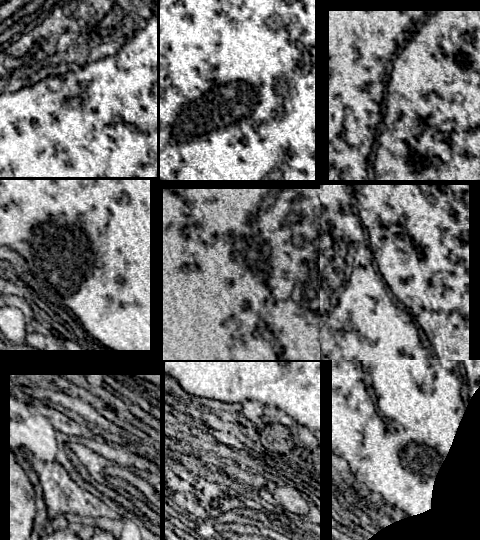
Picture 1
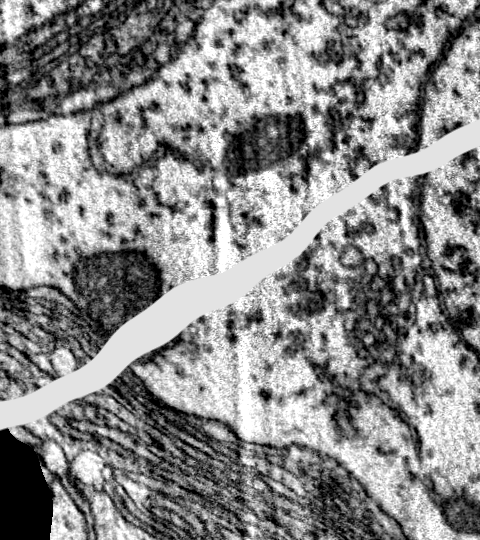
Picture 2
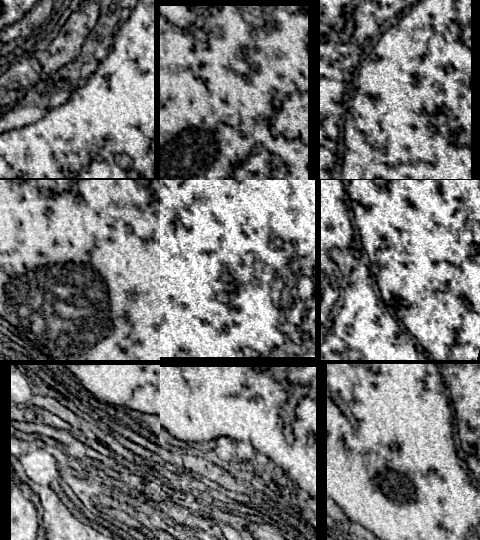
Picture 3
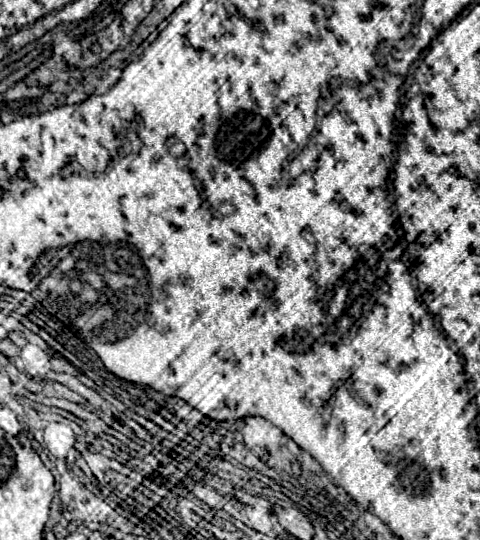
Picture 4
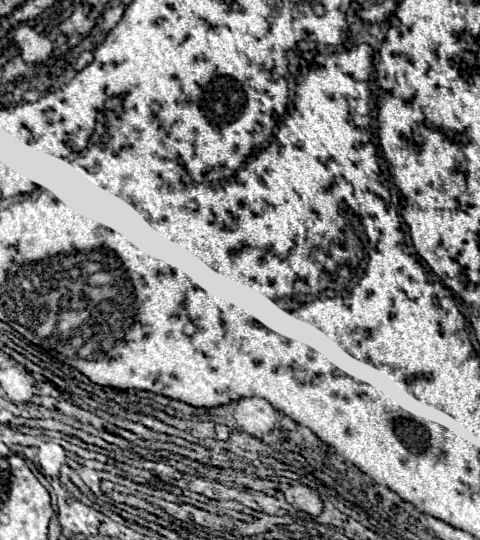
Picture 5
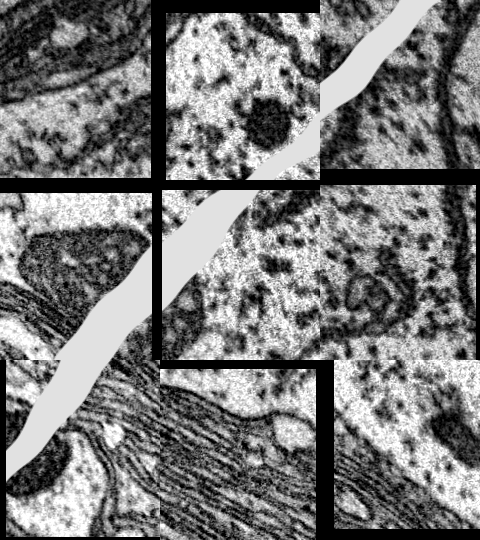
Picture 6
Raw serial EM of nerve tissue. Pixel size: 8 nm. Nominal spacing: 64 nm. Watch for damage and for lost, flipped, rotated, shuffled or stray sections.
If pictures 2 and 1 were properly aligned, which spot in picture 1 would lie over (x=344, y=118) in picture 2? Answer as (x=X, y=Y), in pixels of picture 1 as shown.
(x=292, y=86)

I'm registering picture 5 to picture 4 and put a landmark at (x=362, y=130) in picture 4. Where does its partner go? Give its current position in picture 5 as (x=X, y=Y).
(x=338, y=89)

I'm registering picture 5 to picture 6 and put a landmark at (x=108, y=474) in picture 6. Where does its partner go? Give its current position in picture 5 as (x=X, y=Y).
(x=51, y=496)

